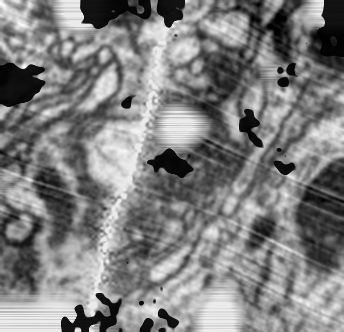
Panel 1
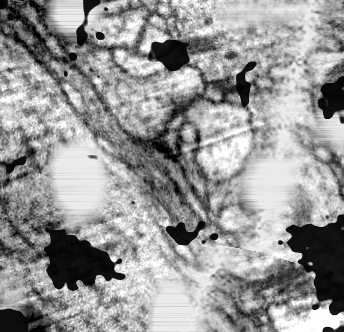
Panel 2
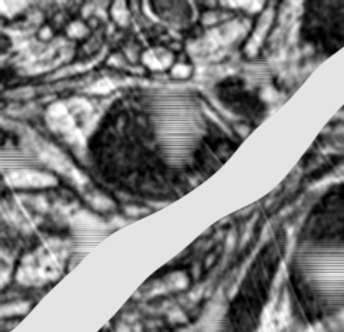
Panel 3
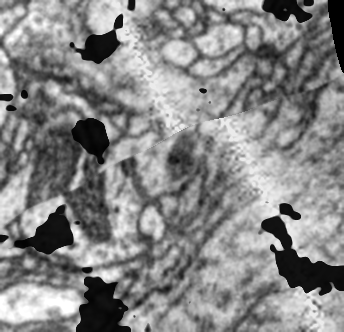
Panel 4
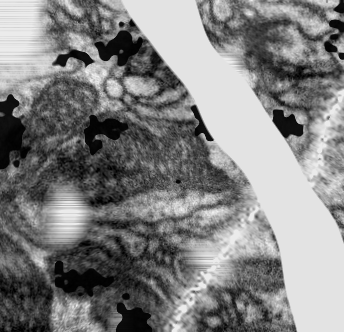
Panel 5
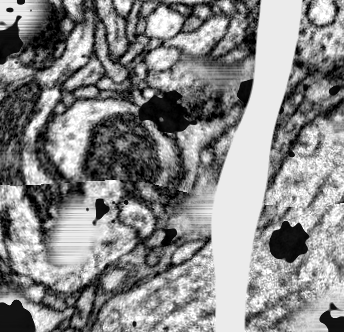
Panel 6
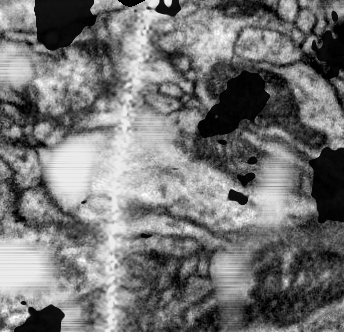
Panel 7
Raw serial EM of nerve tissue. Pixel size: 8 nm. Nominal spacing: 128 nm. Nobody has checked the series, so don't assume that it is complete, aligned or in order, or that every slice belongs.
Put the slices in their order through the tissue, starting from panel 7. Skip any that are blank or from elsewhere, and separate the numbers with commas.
7, 5, 3, 1, 6, 4, 2

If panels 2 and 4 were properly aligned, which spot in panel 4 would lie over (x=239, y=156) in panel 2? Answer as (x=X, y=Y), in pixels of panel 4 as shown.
(x=152, y=164)

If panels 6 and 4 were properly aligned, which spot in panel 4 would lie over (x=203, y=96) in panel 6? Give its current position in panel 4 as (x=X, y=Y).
(x=213, y=97)

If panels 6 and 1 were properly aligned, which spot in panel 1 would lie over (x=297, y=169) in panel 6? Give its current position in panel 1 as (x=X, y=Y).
(x=300, y=144)

